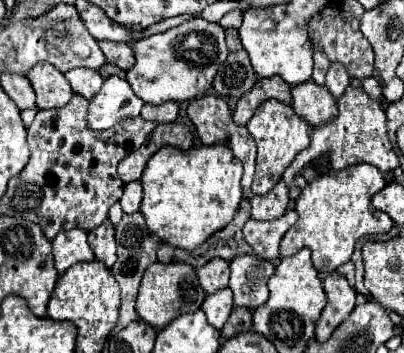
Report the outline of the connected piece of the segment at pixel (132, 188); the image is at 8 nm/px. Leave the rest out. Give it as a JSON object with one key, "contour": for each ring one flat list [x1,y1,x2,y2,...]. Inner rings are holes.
{"contour":[[134,180,124,186,124,196,120,198,120,204,124,212,136,212,140,210,140,202,142,202,142,182]]}

